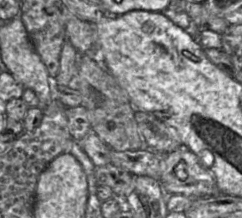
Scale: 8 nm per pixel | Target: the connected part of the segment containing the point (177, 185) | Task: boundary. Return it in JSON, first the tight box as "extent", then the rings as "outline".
{"extent":[160,146,220,198],"outline":[[[187,146],[160,155],[160,159],[160,183],[167,195],[201,198],[220,194],[213,173]]]}

